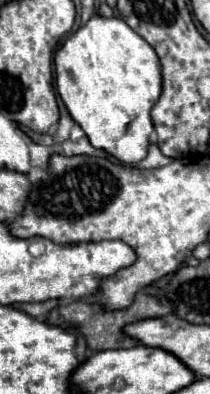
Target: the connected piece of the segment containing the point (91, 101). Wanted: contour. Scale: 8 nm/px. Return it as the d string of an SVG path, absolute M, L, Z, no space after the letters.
M92 16L88 24L78 28L72 36L64 40L60 50L54 56L56 68L56 90L66 104L70 116L82 126L90 144L100 148L120 162L136 164L148 154L150 134L154 130L150 120L150 110L160 98L162 90L162 68L154 48L138 36L122 18L102 18Z

